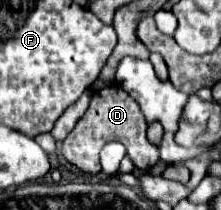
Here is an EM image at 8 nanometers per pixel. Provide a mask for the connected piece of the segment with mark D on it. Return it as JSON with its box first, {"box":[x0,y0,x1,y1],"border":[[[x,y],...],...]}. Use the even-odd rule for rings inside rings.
{"box":[61,85,159,173],"border":[[[117,85],[103,87],[91,97],[87,113],[81,117],[81,121],[75,125],[75,129],[63,141],[61,155],[67,163],[75,165],[81,171],[99,173],[101,171],[99,151],[109,141],[119,141],[125,145],[127,155],[129,155],[131,163],[135,165],[135,169],[149,171],[159,163],[159,149],[153,143],[149,143],[149,139],[147,139],[147,123],[145,123],[145,117],[141,113],[137,101]]]}

